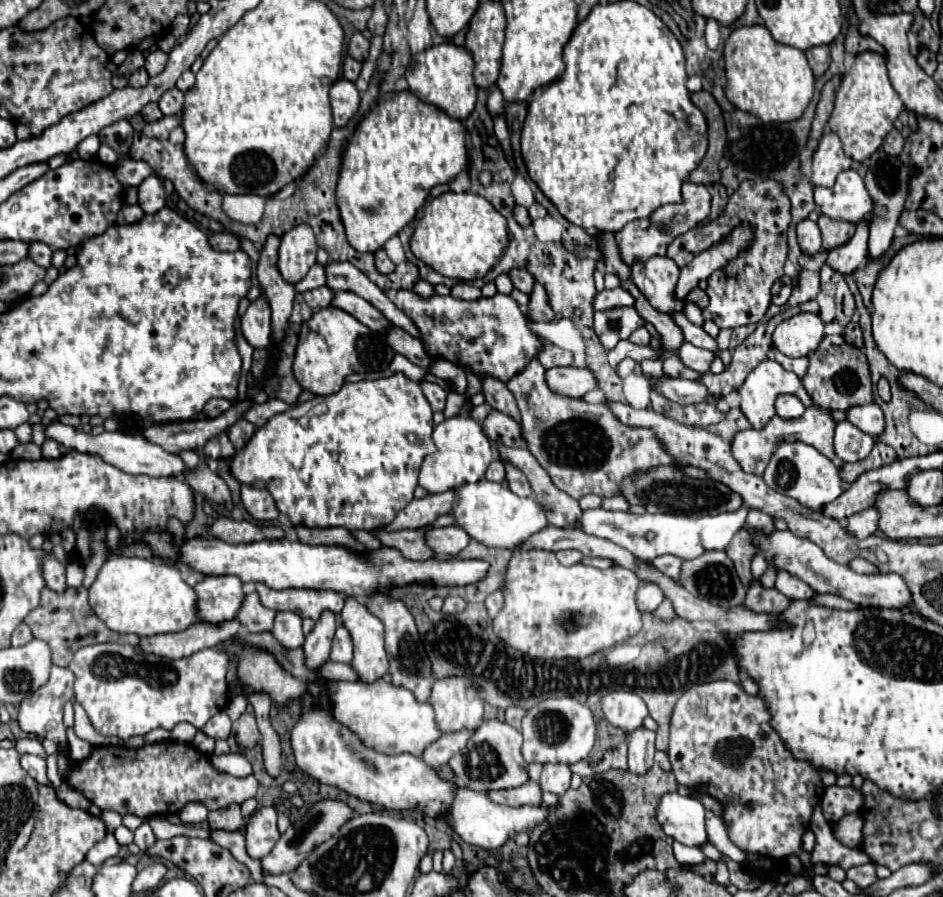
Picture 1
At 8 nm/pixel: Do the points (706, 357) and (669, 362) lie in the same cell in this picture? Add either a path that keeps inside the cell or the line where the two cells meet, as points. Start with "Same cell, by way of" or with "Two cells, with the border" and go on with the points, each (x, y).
Two cells, with the border (676, 353), (686, 367), (700, 371), (703, 374)

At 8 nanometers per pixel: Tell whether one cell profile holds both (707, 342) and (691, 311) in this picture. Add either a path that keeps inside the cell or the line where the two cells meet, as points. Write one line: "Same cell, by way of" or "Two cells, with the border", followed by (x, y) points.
Two cells, with the border (683, 313), (692, 323), (694, 323), (694, 325), (703, 326)

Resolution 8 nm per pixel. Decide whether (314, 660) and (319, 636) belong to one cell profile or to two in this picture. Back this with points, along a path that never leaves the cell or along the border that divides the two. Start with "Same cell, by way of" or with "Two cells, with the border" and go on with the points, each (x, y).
Same cell, by way of (322, 645)

